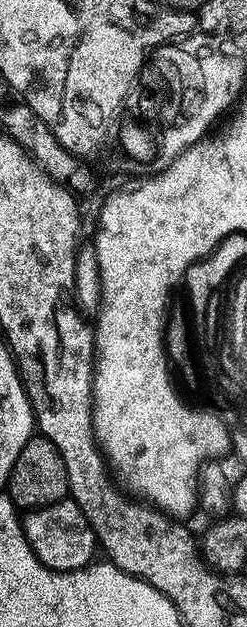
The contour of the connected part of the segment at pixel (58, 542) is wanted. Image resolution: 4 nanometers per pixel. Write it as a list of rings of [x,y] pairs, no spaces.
[[[71,498],[55,500],[52,504],[33,507],[22,516],[22,529],[26,542],[47,568],[56,572],[72,572],[93,563],[92,551],[97,551],[96,533],[88,524],[80,507]]]

